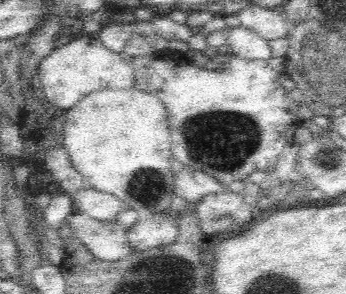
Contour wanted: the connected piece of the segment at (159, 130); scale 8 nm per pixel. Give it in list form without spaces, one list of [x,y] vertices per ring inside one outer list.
[[[136,88],[132,89],[100,89],[81,98],[71,109],[67,110],[65,123],[63,126],[63,144],[69,154],[70,162],[72,166],[82,175],[84,186],[86,188],[93,188],[94,190],[108,193],[116,196],[120,199],[121,206],[124,209],[132,208],[134,210],[142,210],[146,208],[148,212],[155,214],[155,216],[161,216],[170,209],[171,205],[178,201],[174,192],[174,175],[170,168],[170,158],[172,158],[172,152],[170,152],[171,146],[171,134],[170,126],[168,126],[168,118],[166,118],[166,110],[164,110],[164,104],[160,102],[160,98],[156,94],[141,91]]]

